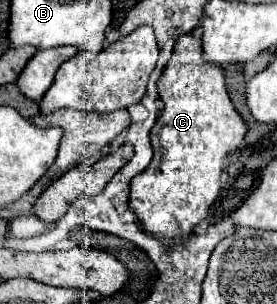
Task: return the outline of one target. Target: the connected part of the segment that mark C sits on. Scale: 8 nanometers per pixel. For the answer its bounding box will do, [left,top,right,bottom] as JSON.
[130,33,248,239]

